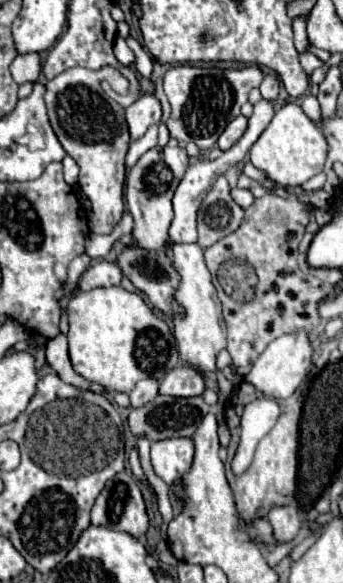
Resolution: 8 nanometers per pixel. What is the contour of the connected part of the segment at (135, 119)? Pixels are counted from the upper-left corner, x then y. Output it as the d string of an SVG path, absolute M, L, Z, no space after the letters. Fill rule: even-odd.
M141 94L135 104L125 110L125 120L129 124L131 140L139 140L151 124L157 124L161 118L161 104L153 94Z

